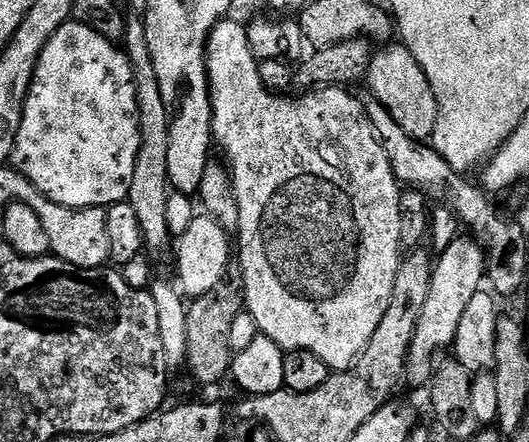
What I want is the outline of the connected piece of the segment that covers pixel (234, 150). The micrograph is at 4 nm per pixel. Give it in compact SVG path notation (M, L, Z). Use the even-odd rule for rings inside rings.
M232 17L221 19L218 26L208 34L208 92L212 95L212 138L217 148L224 147L223 158L232 173L232 184L238 201L238 259L240 255L240 275L244 278L244 305L254 317L260 334L270 337L270 341L277 343L285 353L309 351L322 357L322 361L326 361L326 365L333 372L351 371L366 345L370 345L374 329L382 325L382 317L386 317L386 309L390 305L390 293L394 293L394 277L398 277L402 258L398 237L402 185L394 177L394 169L390 169L390 161L386 161L382 145L378 145L378 137L370 125L363 102L348 92L351 90L343 86L318 87L297 94L297 99L288 99L292 97L281 97L277 92L267 91L262 85L262 77L258 77L259 68L258 60L252 56L247 26L243 22L235 23Z

